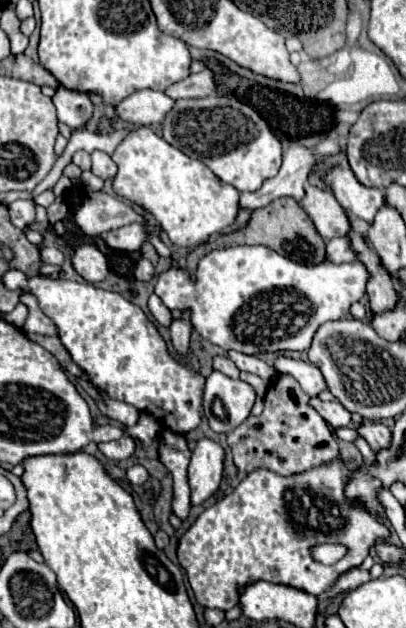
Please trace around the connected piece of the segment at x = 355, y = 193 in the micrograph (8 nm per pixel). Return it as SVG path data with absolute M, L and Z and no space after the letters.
M336 166L332 174L326 176L326 184L328 188L332 188L340 206L348 214L358 216L368 224L374 222L376 212L384 204L384 192L380 188L368 188L360 184L352 170L342 170L340 166Z

